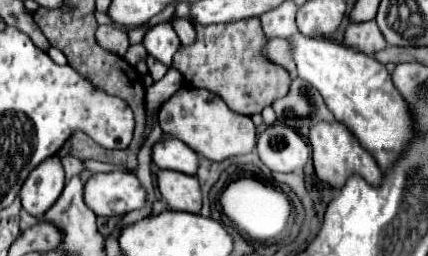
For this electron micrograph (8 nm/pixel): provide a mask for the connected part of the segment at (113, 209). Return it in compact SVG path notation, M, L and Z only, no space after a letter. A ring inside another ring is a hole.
M111 171L97 173L85 183L85 199L95 215L119 217L133 209L143 209L147 203L147 191L135 173Z

